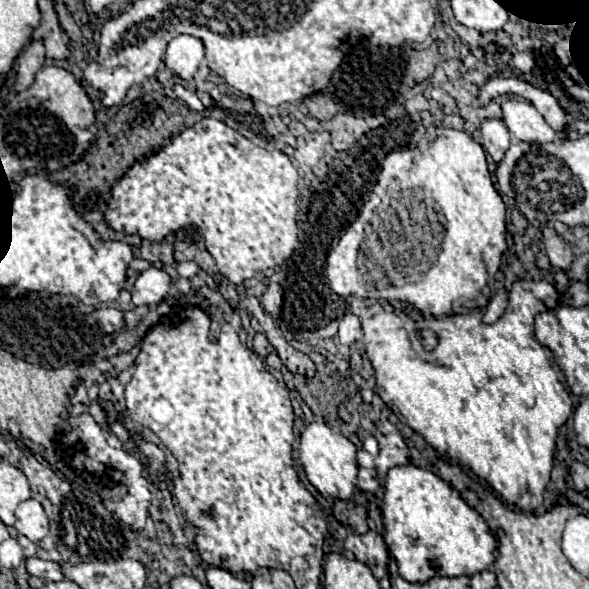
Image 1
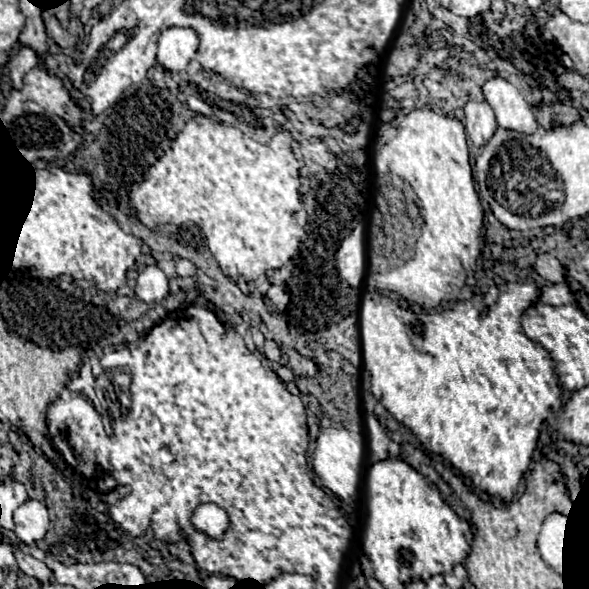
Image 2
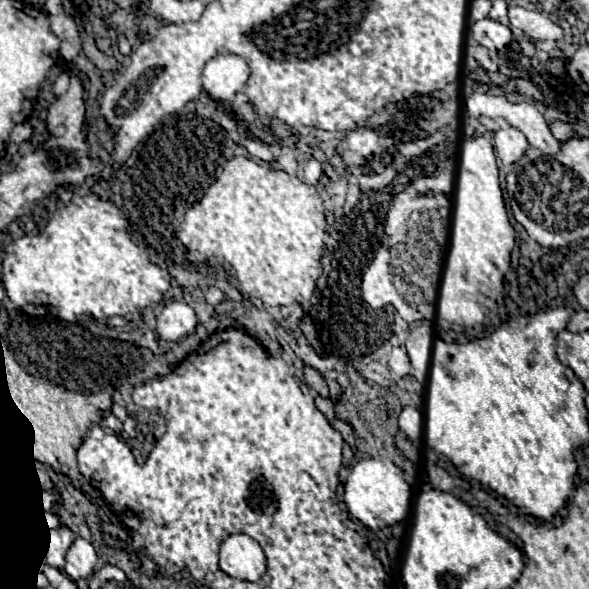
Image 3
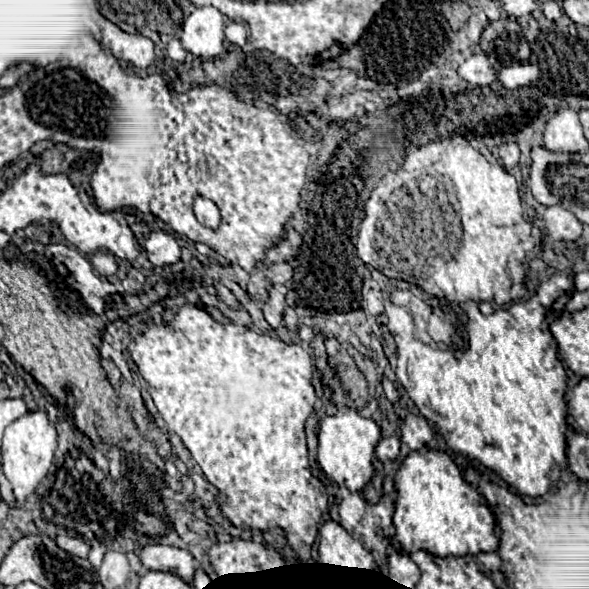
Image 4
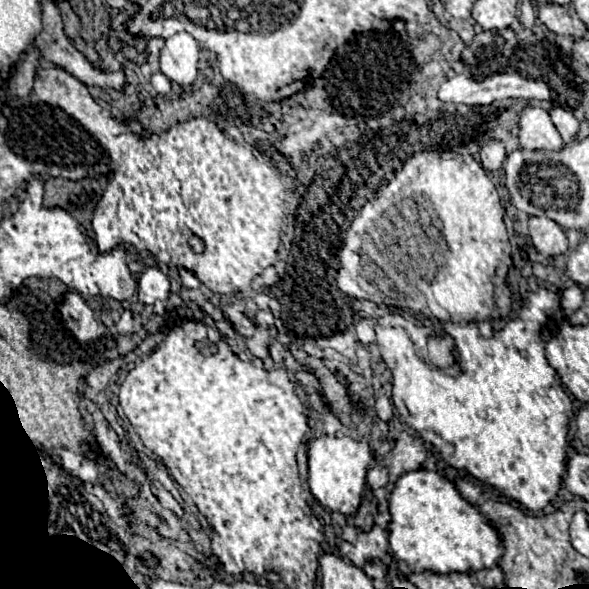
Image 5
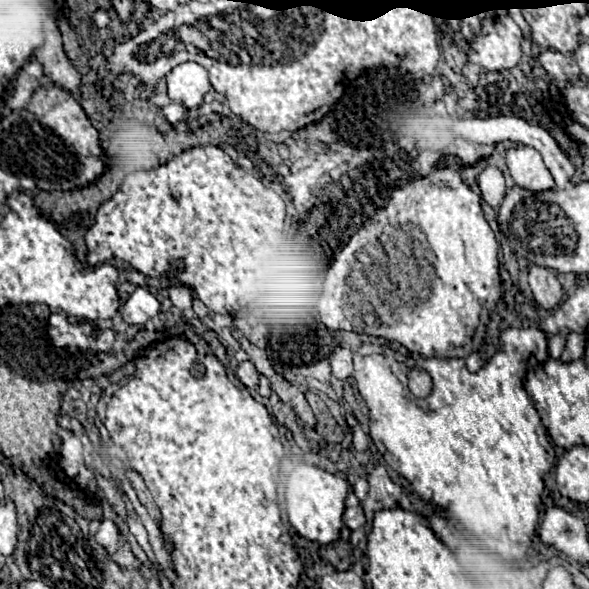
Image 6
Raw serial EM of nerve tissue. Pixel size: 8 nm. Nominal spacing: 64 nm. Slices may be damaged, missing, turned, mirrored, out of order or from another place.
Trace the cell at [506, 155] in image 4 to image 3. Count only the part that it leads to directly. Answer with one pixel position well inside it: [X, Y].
[511, 145]

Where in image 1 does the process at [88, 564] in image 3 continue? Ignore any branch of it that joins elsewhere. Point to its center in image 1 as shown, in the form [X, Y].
[31, 521]

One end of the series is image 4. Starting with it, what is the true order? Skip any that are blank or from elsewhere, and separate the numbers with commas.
4, 5, 6, 1, 2, 3

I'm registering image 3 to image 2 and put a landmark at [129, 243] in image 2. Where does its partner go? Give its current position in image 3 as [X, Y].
[156, 278]

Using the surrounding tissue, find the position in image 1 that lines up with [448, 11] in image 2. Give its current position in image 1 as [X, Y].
[462, 24]

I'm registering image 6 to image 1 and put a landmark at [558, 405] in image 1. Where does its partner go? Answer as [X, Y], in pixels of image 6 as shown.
[541, 456]

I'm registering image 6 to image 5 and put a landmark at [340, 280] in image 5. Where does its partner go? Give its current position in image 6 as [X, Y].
[327, 308]

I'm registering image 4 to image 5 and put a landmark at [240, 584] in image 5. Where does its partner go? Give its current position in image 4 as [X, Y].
[237, 545]

